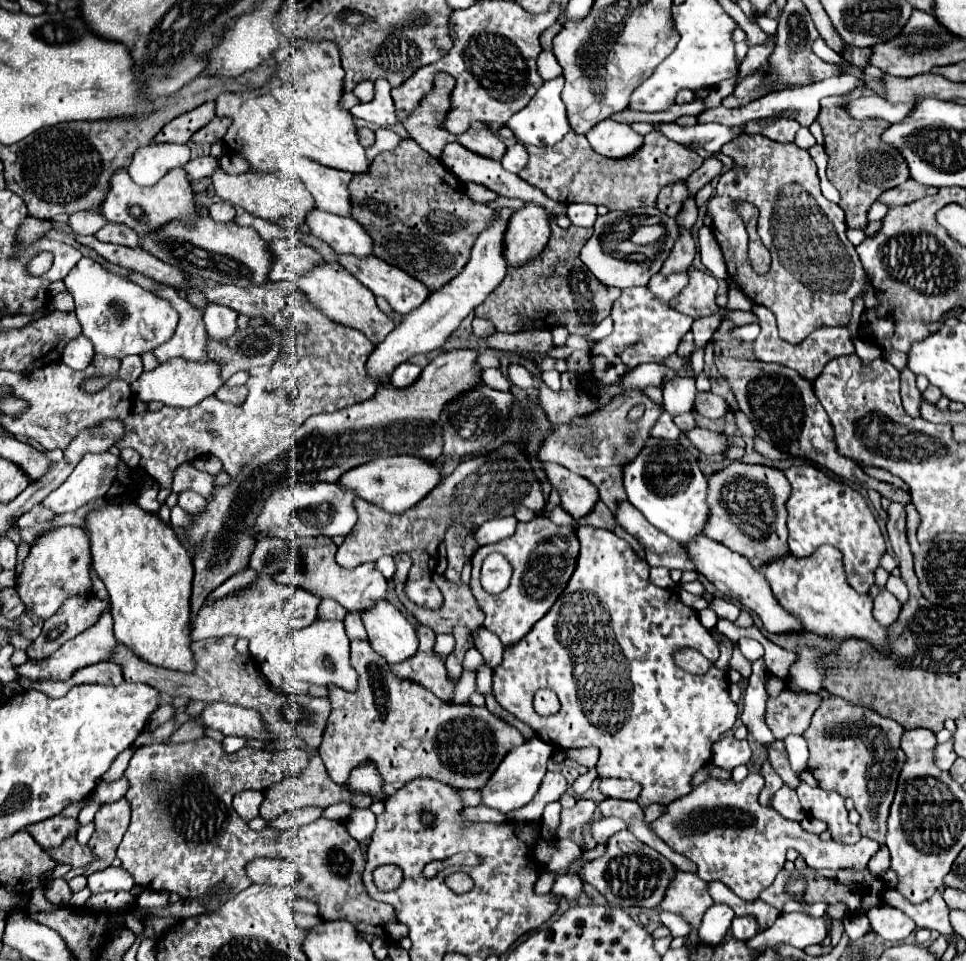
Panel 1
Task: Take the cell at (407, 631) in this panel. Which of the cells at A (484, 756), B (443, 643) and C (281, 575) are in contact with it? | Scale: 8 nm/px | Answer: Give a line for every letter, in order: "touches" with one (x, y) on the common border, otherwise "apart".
A: touches (375, 651)
B: apart
C: touches (371, 605)

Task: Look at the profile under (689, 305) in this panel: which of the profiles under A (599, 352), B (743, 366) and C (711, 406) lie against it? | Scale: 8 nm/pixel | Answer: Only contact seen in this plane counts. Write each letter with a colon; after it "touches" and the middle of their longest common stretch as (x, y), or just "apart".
A: touches (682, 312)
B: apart
C: apart

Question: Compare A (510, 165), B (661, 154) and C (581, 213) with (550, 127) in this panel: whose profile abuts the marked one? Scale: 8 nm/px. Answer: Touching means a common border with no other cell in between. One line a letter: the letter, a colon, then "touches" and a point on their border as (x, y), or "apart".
A: touches (522, 143)
B: touches (548, 146)
C: apart

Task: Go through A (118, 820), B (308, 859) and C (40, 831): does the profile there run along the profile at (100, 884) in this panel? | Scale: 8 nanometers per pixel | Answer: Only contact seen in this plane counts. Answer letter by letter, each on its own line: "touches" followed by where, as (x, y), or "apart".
A: touches (99, 870)
B: touches (129, 874)
C: apart

